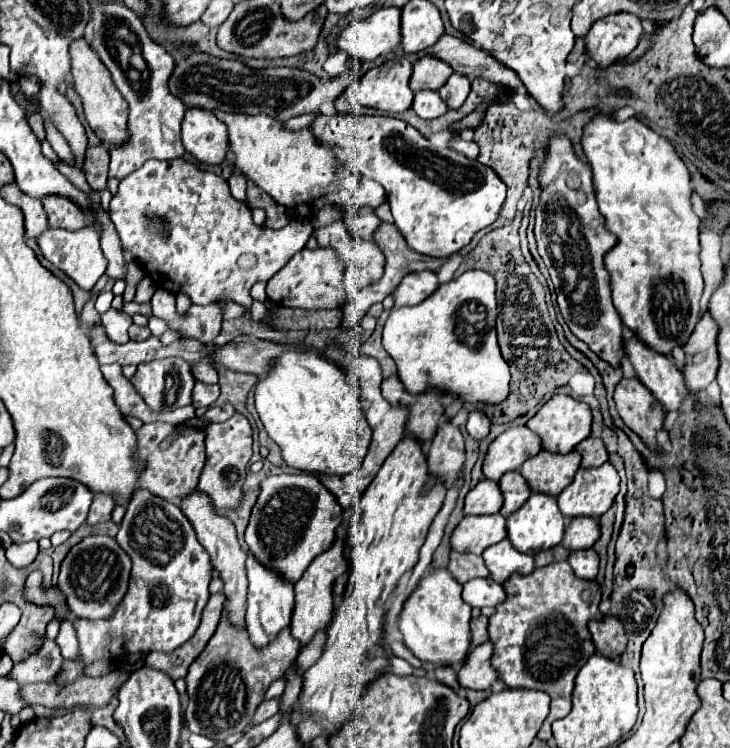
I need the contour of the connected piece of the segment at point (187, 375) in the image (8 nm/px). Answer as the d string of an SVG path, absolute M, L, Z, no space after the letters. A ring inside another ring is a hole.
M164 358L140 364L130 382L152 410L170 412L182 404L192 404L196 380L188 362L182 358ZM166 380L170 380L170 390L166 390Z

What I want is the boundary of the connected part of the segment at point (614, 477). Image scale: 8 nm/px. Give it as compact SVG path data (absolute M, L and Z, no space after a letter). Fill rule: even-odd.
M606 462L598 468L590 468L592 480L586 478L584 468L580 468L562 494L558 496L558 506L564 516L594 516L600 518L614 502L620 486L618 470Z

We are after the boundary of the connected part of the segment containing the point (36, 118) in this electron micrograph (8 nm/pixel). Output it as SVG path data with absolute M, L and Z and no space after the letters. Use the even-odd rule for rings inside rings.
M35 113L28 116L27 121L38 140L40 140L40 142L44 141L46 139L46 133L43 126L44 118L41 114Z

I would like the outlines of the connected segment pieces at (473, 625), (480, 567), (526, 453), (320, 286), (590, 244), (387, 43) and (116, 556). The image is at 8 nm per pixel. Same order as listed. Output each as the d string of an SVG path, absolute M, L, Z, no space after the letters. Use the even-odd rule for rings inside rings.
M478 616L470 622L470 630L472 630L472 648L480 646L482 642L488 640L488 618L486 616Z
M456 550L450 552L450 564L448 564L448 570L450 574L460 582L468 582L472 578L478 578L478 576L488 576L488 568L482 560L482 556L476 556L476 554L460 554Z
M526 426L508 428L488 446L482 464L484 476L498 482L506 472L518 470L528 458L532 458L540 450L540 438Z
M302 248L296 252L290 262L278 270L266 284L266 294L272 302L288 306L288 308L306 308L306 310L326 310L330 302L338 300L342 304L344 288L342 288L342 266L332 248Z
M566 136L550 140L544 170L540 172L542 196L536 208L536 242L538 252L554 282L558 308L570 330L584 340L598 356L612 366L620 364L622 352L622 322L612 304L610 276L604 268L604 254L616 244L616 238L604 228L604 218L598 212L592 172L580 162Z
M380 8L372 16L352 22L338 38L338 48L348 56L372 62L400 44L400 8Z
M86 536L80 540L62 560L58 588L64 592L70 610L78 618L98 620L108 618L116 604L128 590L130 580L130 558L110 536Z

